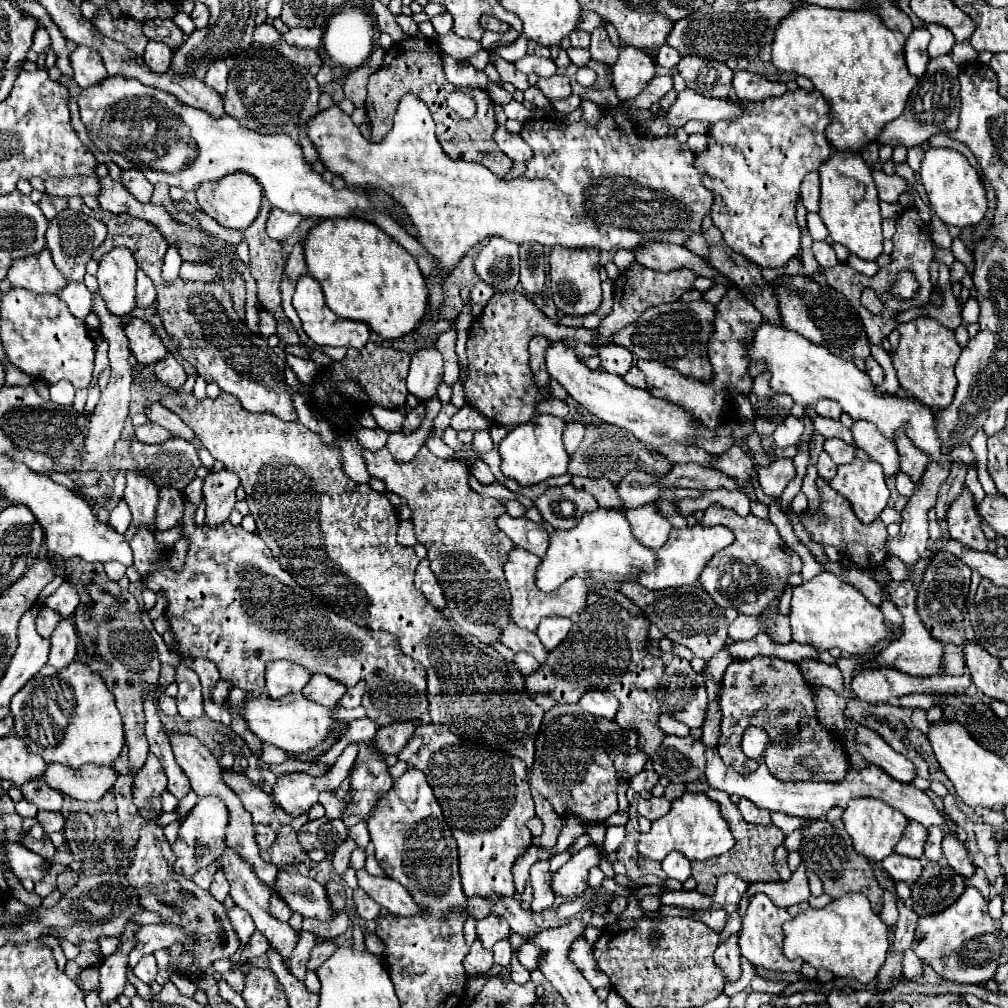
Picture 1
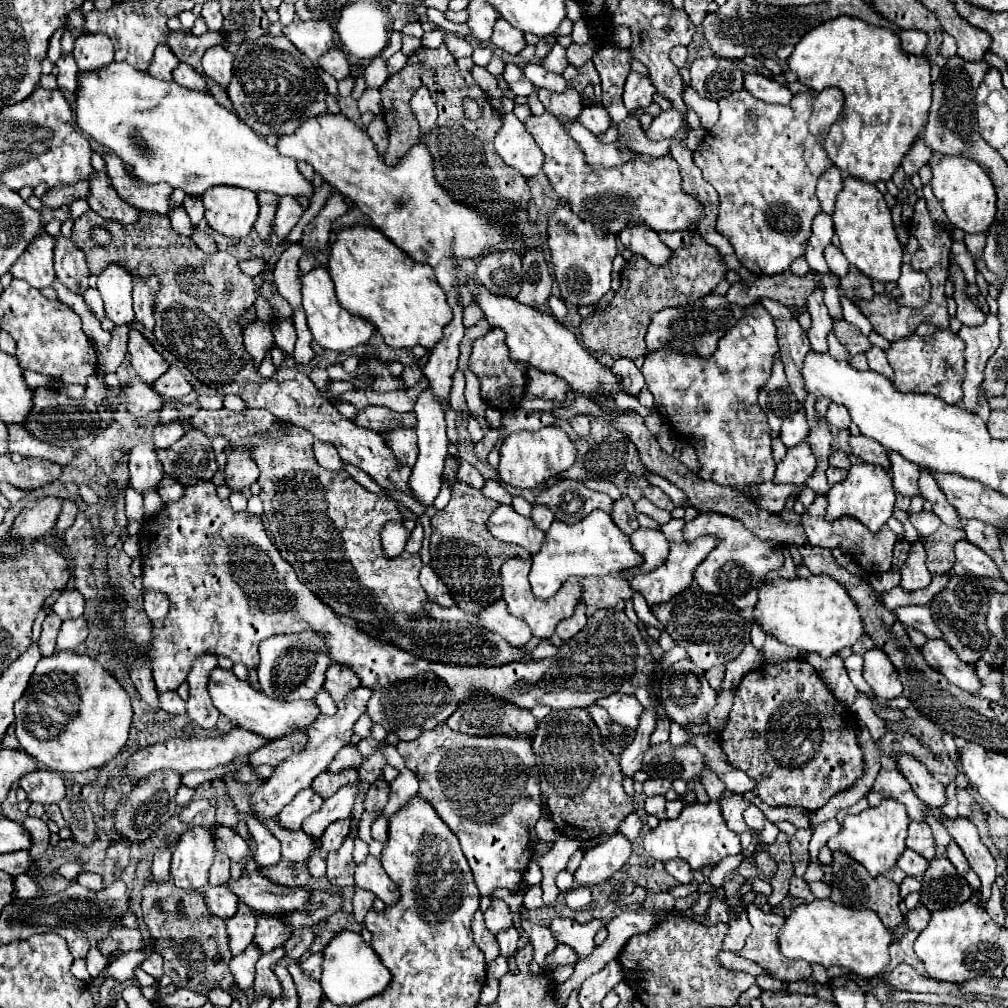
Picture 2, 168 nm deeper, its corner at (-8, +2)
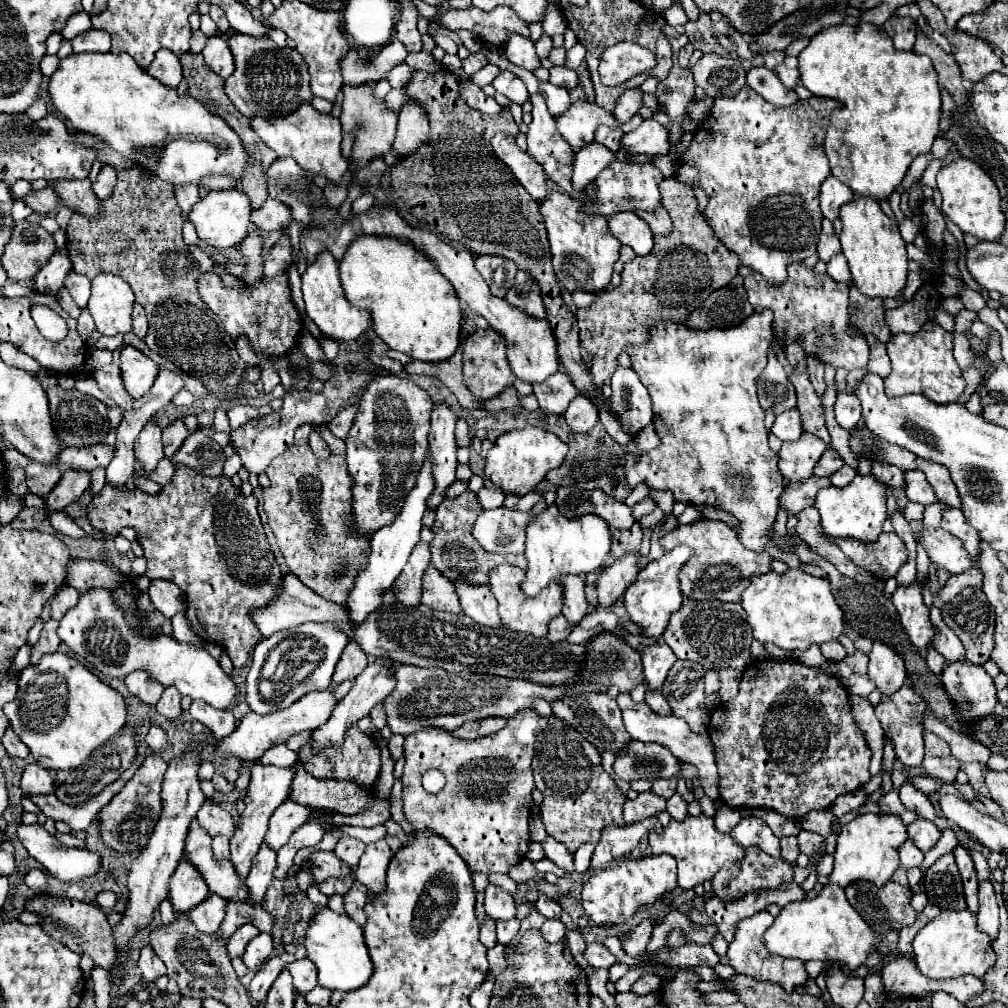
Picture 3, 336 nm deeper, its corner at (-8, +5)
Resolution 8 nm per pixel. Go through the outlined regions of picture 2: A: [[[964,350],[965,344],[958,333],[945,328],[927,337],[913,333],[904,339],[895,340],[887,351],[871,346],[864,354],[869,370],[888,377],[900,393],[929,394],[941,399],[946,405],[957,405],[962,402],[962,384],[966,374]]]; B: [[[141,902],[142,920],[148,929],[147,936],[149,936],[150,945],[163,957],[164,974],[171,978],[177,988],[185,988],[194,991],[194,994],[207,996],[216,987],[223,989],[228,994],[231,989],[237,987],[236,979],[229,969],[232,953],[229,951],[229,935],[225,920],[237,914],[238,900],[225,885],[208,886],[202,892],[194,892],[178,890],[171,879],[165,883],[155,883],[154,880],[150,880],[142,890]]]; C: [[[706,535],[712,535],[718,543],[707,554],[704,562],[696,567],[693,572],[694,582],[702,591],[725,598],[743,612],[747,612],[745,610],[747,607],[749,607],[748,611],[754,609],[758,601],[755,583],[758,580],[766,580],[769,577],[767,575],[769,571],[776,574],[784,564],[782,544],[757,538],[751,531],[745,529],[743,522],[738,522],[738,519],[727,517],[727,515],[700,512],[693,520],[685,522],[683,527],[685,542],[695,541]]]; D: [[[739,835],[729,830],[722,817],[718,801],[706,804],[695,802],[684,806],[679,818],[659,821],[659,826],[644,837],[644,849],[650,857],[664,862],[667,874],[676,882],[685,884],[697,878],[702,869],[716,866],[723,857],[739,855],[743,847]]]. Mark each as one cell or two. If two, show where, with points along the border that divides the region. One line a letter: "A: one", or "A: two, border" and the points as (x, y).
A: two, border (886, 351), (886, 361), (893, 371), (892, 380)
B: two, border (202, 892), (205, 908), (208, 912), (214, 917), (224, 920)
C: one
D: two, border (664, 862), (667, 859), (680, 858), (692, 871), (697, 873)

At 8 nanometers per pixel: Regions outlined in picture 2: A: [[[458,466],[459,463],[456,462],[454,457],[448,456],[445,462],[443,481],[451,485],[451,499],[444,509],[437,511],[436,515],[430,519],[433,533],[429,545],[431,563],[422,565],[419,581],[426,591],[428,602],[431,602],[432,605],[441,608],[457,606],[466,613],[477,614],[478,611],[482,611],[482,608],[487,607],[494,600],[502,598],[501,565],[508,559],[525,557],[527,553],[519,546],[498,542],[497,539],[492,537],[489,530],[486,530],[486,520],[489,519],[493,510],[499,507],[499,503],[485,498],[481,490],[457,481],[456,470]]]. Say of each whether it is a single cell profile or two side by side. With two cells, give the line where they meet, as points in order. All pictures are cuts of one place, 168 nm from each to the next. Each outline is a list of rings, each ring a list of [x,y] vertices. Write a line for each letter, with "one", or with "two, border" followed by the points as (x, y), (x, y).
A: two, border (430, 564), (434, 573), (448, 588), (456, 605)

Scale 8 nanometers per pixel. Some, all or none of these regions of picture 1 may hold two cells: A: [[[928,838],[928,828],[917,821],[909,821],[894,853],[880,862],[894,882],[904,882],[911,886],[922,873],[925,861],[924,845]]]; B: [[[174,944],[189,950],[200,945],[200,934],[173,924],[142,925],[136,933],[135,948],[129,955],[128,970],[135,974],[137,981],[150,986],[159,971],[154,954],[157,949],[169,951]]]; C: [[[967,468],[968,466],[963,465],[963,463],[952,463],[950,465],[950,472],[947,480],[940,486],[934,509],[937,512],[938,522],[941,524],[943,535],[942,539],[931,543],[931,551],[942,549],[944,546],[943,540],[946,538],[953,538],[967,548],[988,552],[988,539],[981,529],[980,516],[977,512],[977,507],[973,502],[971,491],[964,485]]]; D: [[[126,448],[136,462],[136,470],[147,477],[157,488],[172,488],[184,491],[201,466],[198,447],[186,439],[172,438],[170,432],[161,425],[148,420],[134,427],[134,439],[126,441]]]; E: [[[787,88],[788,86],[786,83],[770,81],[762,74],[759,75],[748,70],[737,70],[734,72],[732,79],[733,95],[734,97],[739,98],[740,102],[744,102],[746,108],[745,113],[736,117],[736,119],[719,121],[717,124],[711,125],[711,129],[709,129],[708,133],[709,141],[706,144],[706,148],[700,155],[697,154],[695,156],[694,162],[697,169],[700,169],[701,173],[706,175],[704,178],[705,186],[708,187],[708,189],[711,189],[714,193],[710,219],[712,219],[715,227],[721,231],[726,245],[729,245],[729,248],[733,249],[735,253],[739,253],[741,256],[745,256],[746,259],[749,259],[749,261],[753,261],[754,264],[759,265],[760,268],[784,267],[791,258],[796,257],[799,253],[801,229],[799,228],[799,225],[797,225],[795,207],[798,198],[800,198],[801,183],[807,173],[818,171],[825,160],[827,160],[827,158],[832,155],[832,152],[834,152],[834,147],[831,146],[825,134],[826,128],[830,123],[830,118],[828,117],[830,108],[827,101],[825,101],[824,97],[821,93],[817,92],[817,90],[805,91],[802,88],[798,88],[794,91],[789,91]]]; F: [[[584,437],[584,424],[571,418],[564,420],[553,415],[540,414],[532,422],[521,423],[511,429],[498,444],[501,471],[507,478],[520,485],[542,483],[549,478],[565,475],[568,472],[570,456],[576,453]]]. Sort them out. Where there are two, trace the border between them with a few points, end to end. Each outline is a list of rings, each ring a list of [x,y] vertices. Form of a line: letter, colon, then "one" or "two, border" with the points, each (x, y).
A: two, border (894, 852), (908, 856), (922, 860)
B: two, border (153, 954), (147, 953), (130, 970)
C: two, border (963, 484), (960, 493), (952, 501), (944, 514), (944, 522), (950, 537)
D: two, border (171, 438), (158, 443), (146, 443), (137, 438), (134, 439)
E: two, border (787, 89), (779, 96), (744, 102)
F: two, border (567, 420), (563, 427), (561, 440), (569, 456)

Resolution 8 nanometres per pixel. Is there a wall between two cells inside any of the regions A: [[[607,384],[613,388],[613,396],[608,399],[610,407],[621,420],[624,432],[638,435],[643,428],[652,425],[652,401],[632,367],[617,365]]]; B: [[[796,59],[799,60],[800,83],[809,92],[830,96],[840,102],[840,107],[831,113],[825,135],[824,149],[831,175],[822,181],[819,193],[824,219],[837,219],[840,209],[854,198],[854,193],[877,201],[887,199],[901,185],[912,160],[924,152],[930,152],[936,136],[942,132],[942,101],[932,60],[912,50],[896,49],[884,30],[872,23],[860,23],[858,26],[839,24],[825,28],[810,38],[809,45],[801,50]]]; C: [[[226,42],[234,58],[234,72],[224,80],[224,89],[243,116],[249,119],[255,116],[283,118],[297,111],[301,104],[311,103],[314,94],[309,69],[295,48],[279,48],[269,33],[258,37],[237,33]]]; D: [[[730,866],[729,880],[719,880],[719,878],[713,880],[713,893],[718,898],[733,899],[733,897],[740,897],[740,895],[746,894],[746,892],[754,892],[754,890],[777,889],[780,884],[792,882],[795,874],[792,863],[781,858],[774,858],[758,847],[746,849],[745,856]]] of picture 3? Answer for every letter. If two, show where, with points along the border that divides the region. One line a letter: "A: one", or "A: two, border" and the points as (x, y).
A: one
B: two, border (831, 175), (845, 183), (854, 192)
C: one
D: one

